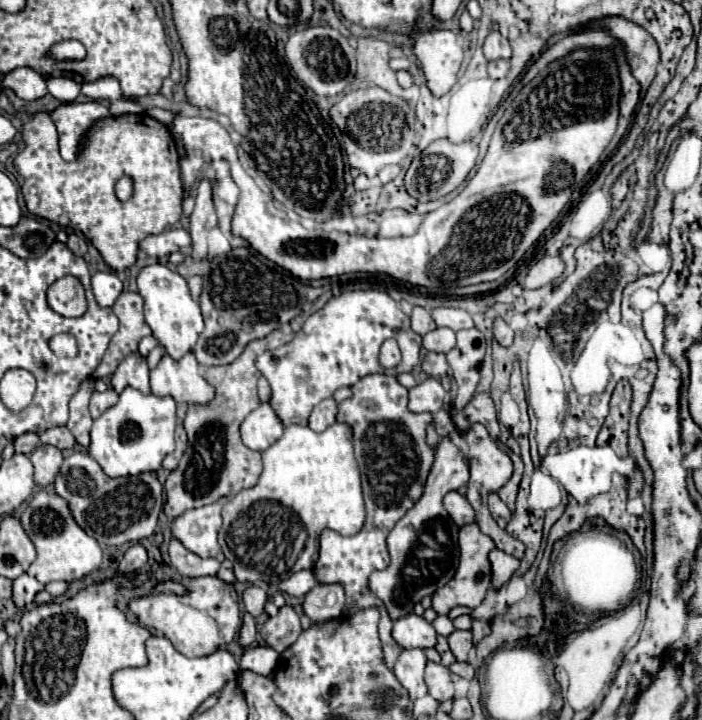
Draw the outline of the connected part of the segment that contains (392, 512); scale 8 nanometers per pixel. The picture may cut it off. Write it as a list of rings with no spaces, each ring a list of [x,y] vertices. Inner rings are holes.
[[[365,375],[351,387],[351,391],[353,395],[339,403],[337,421],[347,423],[353,429],[355,459],[361,469],[367,519],[363,529],[351,537],[325,529],[321,533],[319,559],[313,567],[319,583],[343,585],[347,599],[365,593],[369,587],[369,575],[389,565],[385,539],[395,523],[423,495],[425,479],[433,467],[435,455],[435,451],[425,443],[425,431],[433,417],[431,413],[413,415],[407,409],[407,389],[395,375]]]

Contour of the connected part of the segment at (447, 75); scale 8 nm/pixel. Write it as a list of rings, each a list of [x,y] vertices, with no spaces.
[[[453,31],[421,33],[413,51],[423,67],[429,91],[435,97],[449,93],[457,81],[457,73],[463,61],[463,49],[457,43],[457,35]]]

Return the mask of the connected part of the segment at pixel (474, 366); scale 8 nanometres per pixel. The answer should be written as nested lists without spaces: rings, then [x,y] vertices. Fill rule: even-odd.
[[[463,329],[457,331],[457,345],[447,353],[447,363],[453,369],[453,377],[457,381],[457,397],[455,407],[463,409],[471,397],[475,395],[479,383],[479,367],[485,357],[485,337],[479,329]]]

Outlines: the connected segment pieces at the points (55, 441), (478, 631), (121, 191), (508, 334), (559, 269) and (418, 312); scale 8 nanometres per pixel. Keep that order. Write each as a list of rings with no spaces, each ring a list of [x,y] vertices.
[[[51,427],[47,429],[45,433],[41,433],[41,443],[47,443],[47,445],[53,445],[57,449],[71,449],[75,447],[75,439],[71,435],[71,431],[67,427]]]
[[[473,621],[473,629],[471,631],[473,631],[473,641],[477,645],[485,635],[491,633],[491,627],[489,627],[487,621]]]
[[[123,177],[117,185],[115,185],[115,193],[121,201],[127,201],[133,195],[133,179],[131,177]]]
[[[497,319],[497,321],[495,321],[495,325],[493,325],[493,335],[495,335],[495,339],[497,339],[501,345],[513,345],[515,333],[513,333],[513,329],[511,329],[503,319]]]
[[[545,255],[543,259],[539,259],[531,269],[529,273],[525,275],[525,281],[523,281],[523,287],[525,289],[539,289],[543,285],[549,285],[553,279],[561,277],[565,271],[565,263],[559,255],[551,257],[551,255]]]
[[[415,307],[413,309],[413,315],[411,315],[411,329],[419,335],[427,335],[429,331],[435,329],[435,323],[433,323],[433,317],[429,311],[425,311],[423,307]]]

